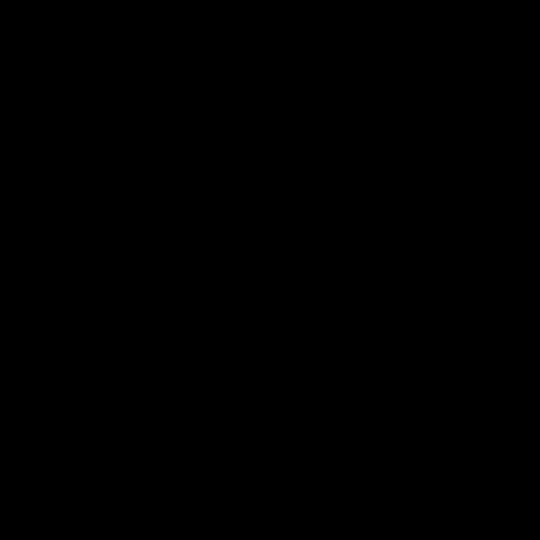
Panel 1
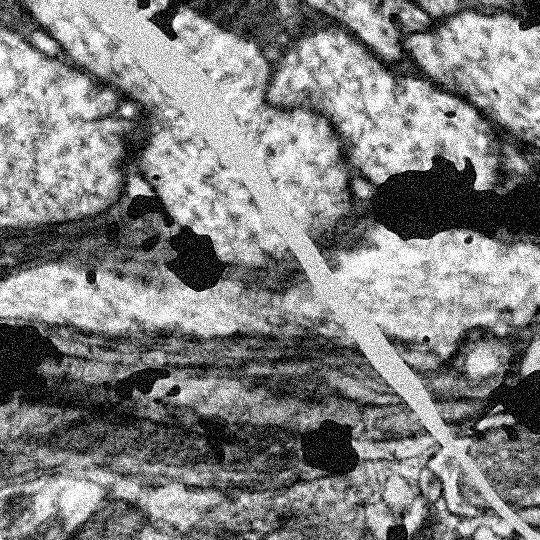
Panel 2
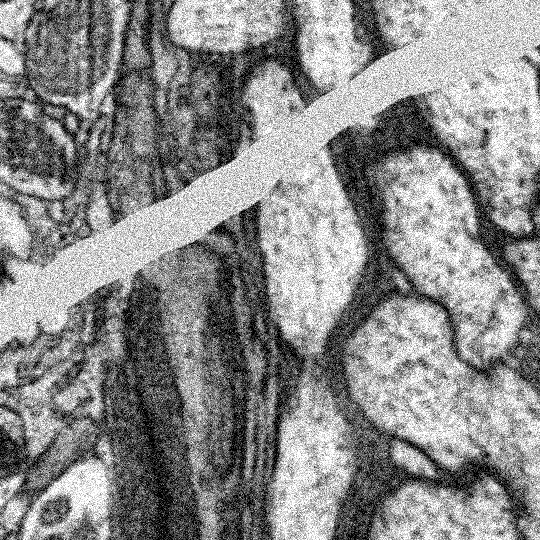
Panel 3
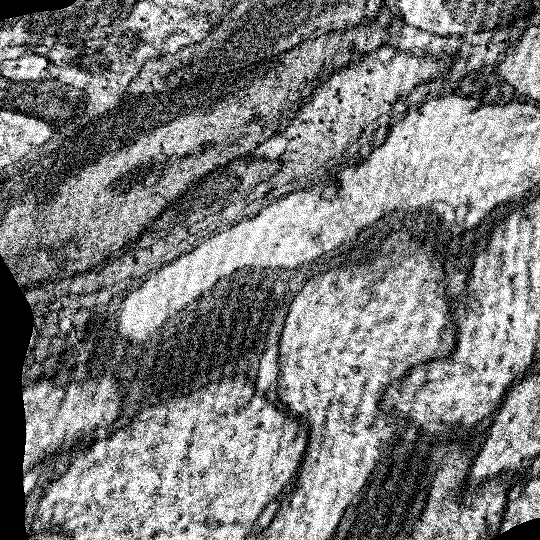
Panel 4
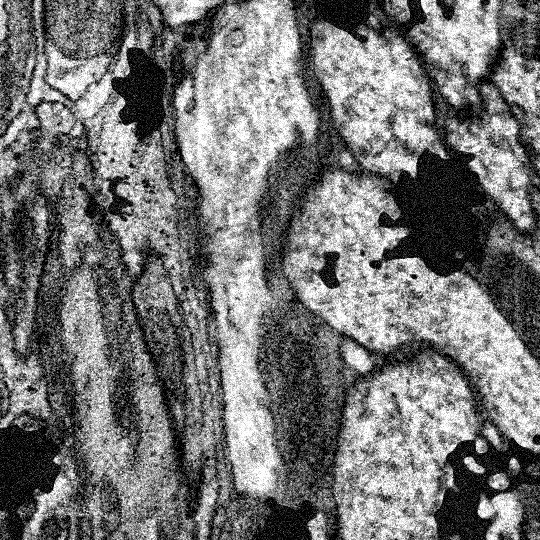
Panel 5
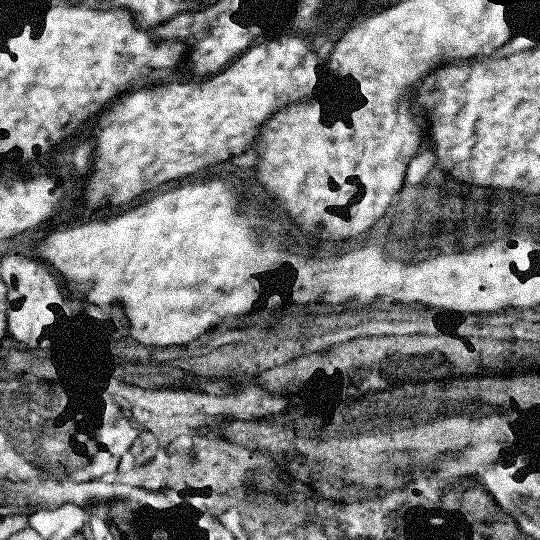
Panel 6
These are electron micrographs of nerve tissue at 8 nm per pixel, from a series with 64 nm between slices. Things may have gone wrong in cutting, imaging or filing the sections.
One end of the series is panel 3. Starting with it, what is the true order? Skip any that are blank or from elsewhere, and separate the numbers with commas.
3, 2, 6, 5, 4

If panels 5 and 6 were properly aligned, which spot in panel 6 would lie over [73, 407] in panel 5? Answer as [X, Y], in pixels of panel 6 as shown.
[449, 464]

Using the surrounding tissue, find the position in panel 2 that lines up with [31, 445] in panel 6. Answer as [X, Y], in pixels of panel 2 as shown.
[529, 476]

